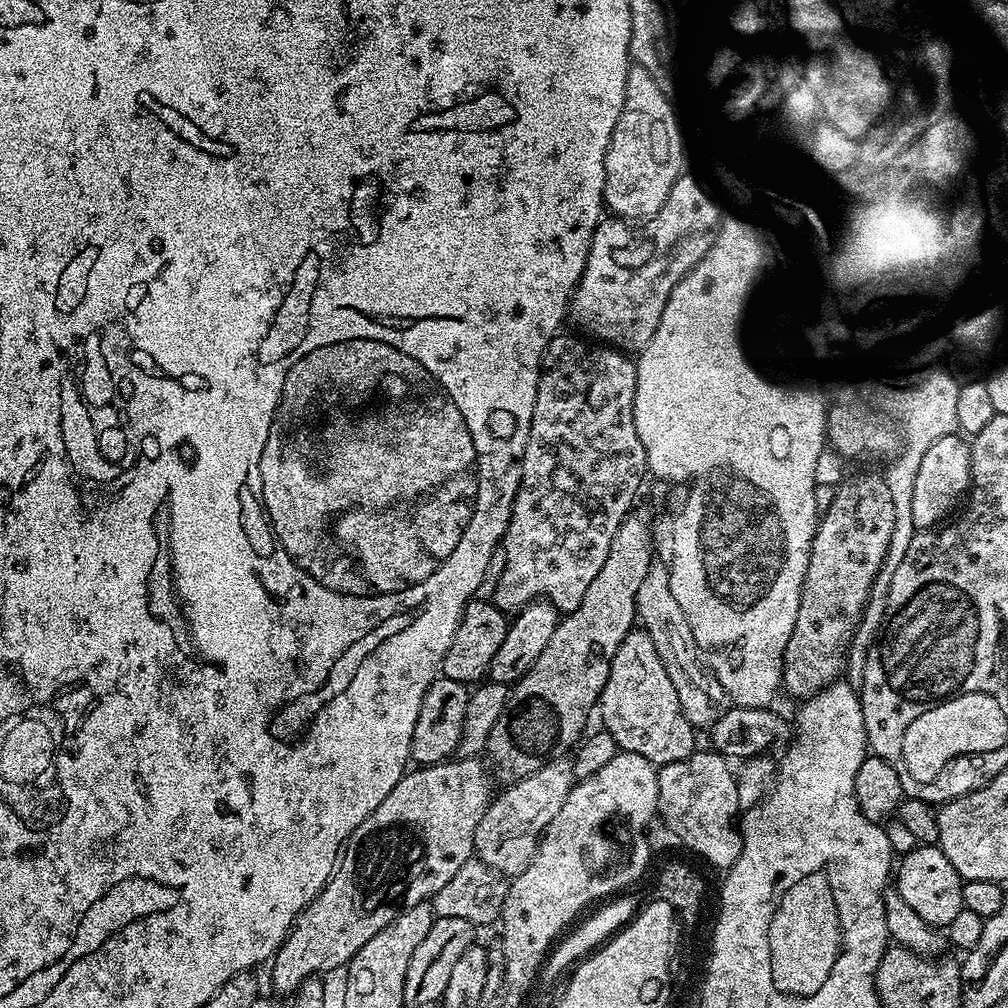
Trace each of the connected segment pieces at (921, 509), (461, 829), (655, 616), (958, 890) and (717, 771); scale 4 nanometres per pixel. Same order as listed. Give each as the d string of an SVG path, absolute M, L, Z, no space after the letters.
M953 434L934 442L922 458L922 466L918 466L918 478L914 478L914 502L910 502L914 526L918 530L932 530L943 525L961 507L971 486L972 450L969 441Z
M453 758L442 764L416 766L405 771L398 786L394 786L380 805L351 832L335 872L324 889L300 911L282 946L270 961L271 991L277 997L291 997L300 989L302 981L324 974L320 972L328 972L331 968L343 969L354 954L358 954L358 950L362 950L362 946L382 930L382 926L390 926L390 922L410 906L431 901L438 890L442 890L458 870L462 870L464 863L473 859L476 827L494 799L494 776L486 764L484 769L483 763L485 761L480 758Z
M653 563L651 569L642 578L642 586L638 586L636 599L636 615L639 627L650 634L650 642L658 649L658 658L662 658L662 666L666 666L666 675L670 677L674 691L678 693L678 702L682 706L682 714L697 730L711 729L730 707L728 695L718 678L709 670L704 656L700 653L698 642L694 642L694 630L682 614L682 606L674 598L674 590L670 590L668 568Z
M931 844L917 846L913 852L899 857L898 867L894 872L894 891L926 922L937 926L946 926L954 922L964 908L962 890L964 889L958 870L950 866L950 858L940 847Z
M697 749L682 762L666 763L657 769L657 813L682 843L721 870L727 870L741 856L744 845L738 825L741 809L736 774L727 757L715 750L706 750Z

